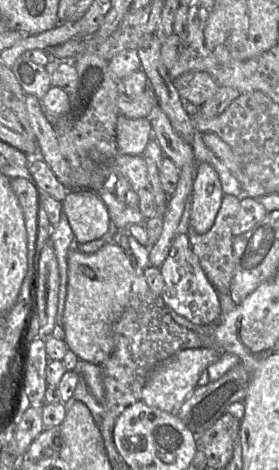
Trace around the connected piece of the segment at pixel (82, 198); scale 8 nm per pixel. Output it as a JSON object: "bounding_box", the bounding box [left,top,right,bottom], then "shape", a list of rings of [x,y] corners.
{"bounding_box":[63,190,110,245],"shape":[[[69,190],[63,209],[78,245],[101,239],[110,228],[110,215],[96,192]]]}

